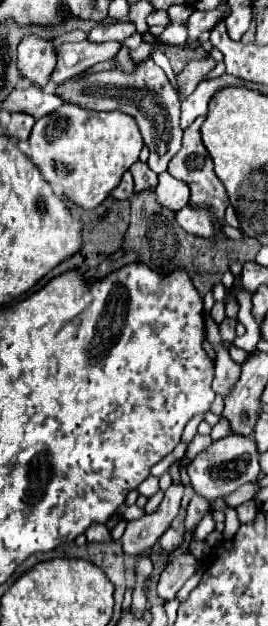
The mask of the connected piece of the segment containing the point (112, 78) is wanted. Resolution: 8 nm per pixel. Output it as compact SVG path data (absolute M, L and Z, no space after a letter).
M146 58L132 74L124 74L120 70L98 72L86 76L86 80L78 80L74 84L58 88L56 94L80 106L96 106L96 110L122 110L126 114L132 114L138 120L138 128L144 134L144 142L150 148L148 166L156 174L162 174L170 158L180 150L180 136L182 136L182 130L178 128L180 98L174 86L170 84L168 76L164 74L164 70L156 66L152 58Z

